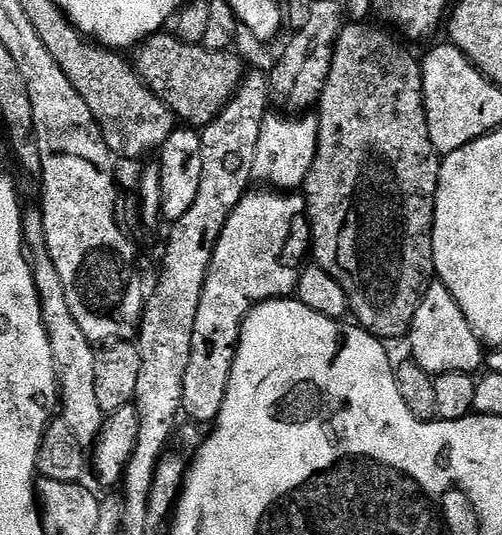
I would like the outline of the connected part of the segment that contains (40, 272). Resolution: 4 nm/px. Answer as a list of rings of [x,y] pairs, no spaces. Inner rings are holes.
[[[26,208],[21,218],[25,248],[33,267],[39,307],[57,364],[59,417],[67,423],[67,427],[71,427],[71,432],[78,437],[81,445],[91,447],[97,442],[97,436],[101,433],[101,427],[107,416],[99,407],[99,398],[95,391],[95,359],[97,358],[95,345],[87,339],[87,335],[83,335],[79,323],[75,323],[75,315],[71,315],[71,307],[67,303],[67,291],[63,291],[63,279],[59,279],[59,271],[55,271],[55,263],[51,263],[51,255],[45,246],[43,215],[40,208]]]

